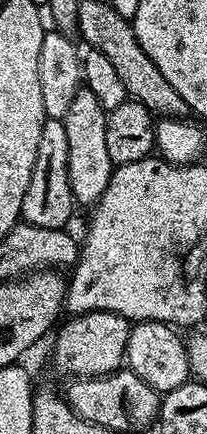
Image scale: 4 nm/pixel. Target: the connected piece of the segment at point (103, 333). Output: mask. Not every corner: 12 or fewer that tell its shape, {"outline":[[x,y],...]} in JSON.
{"outline":[[112,312],[71,316],[55,364],[71,378],[124,363],[132,325]]}

